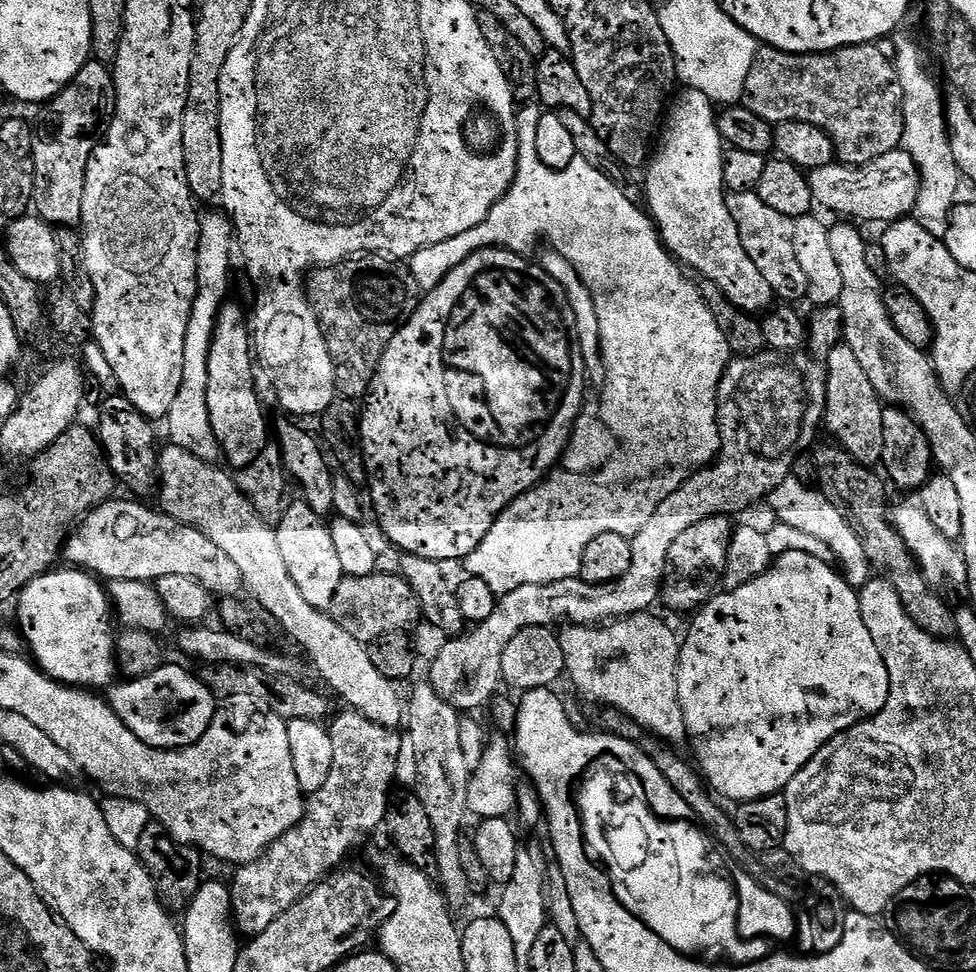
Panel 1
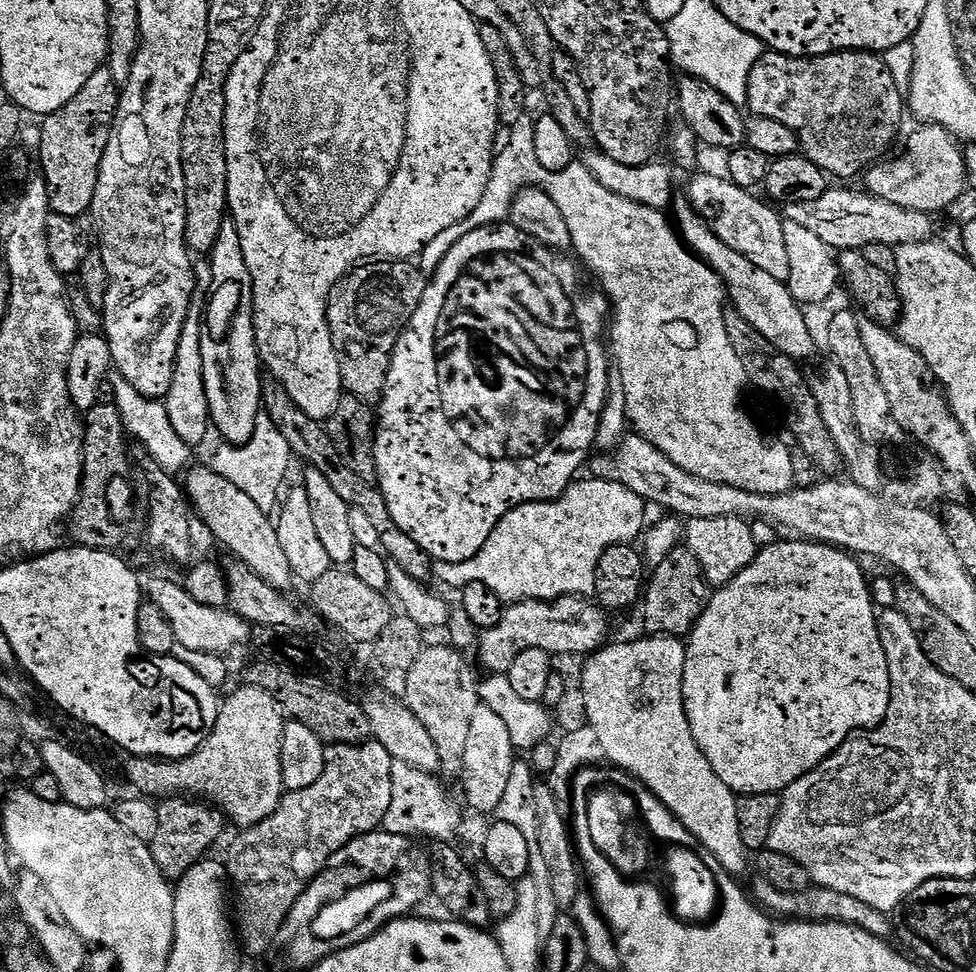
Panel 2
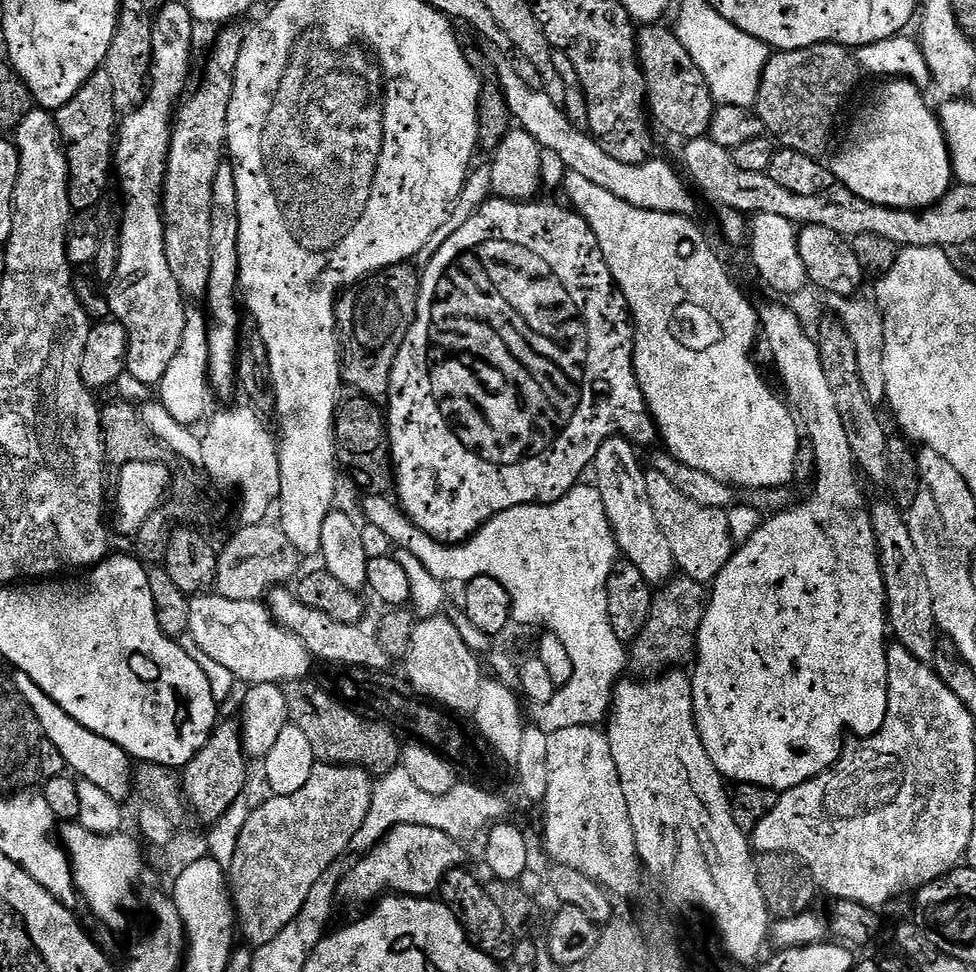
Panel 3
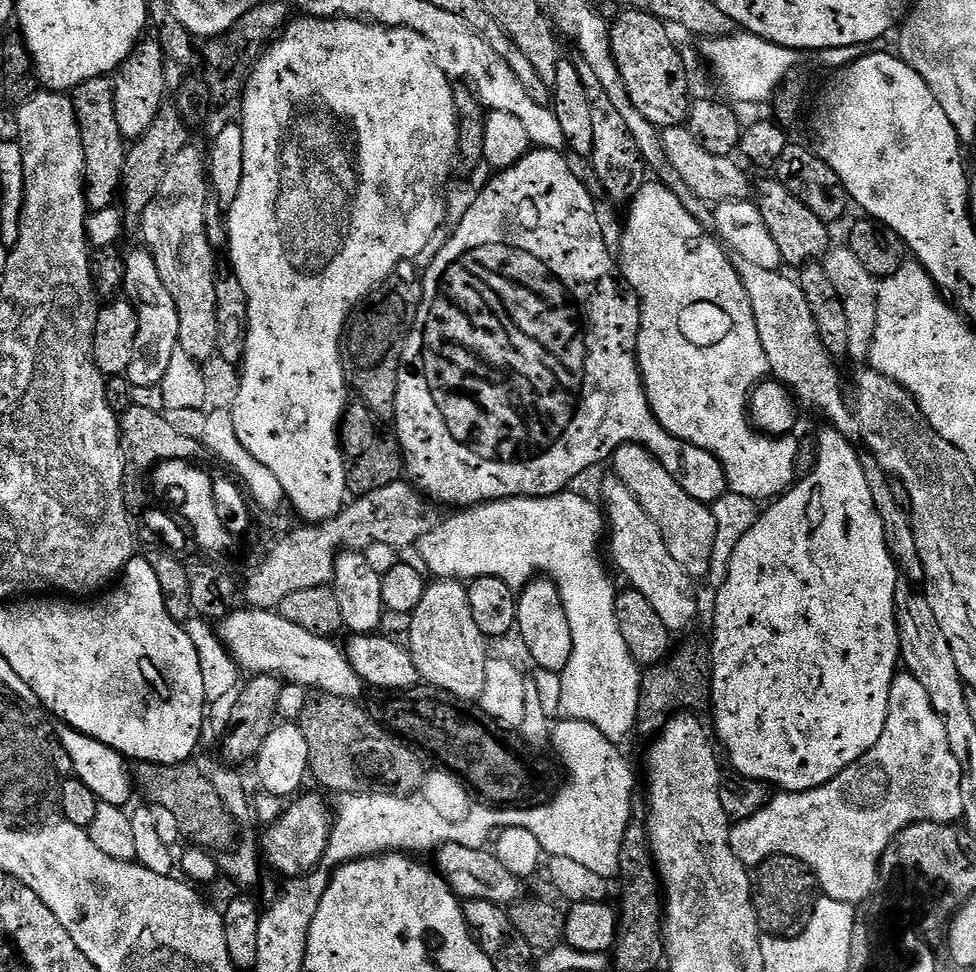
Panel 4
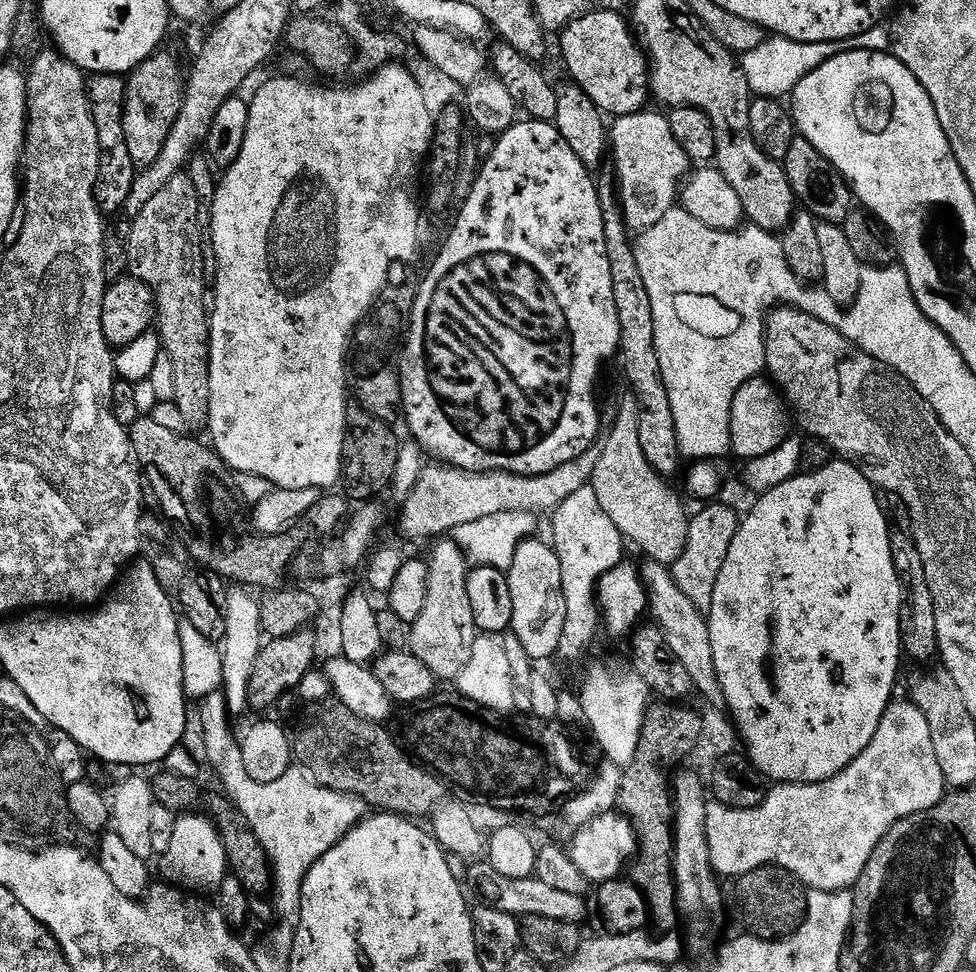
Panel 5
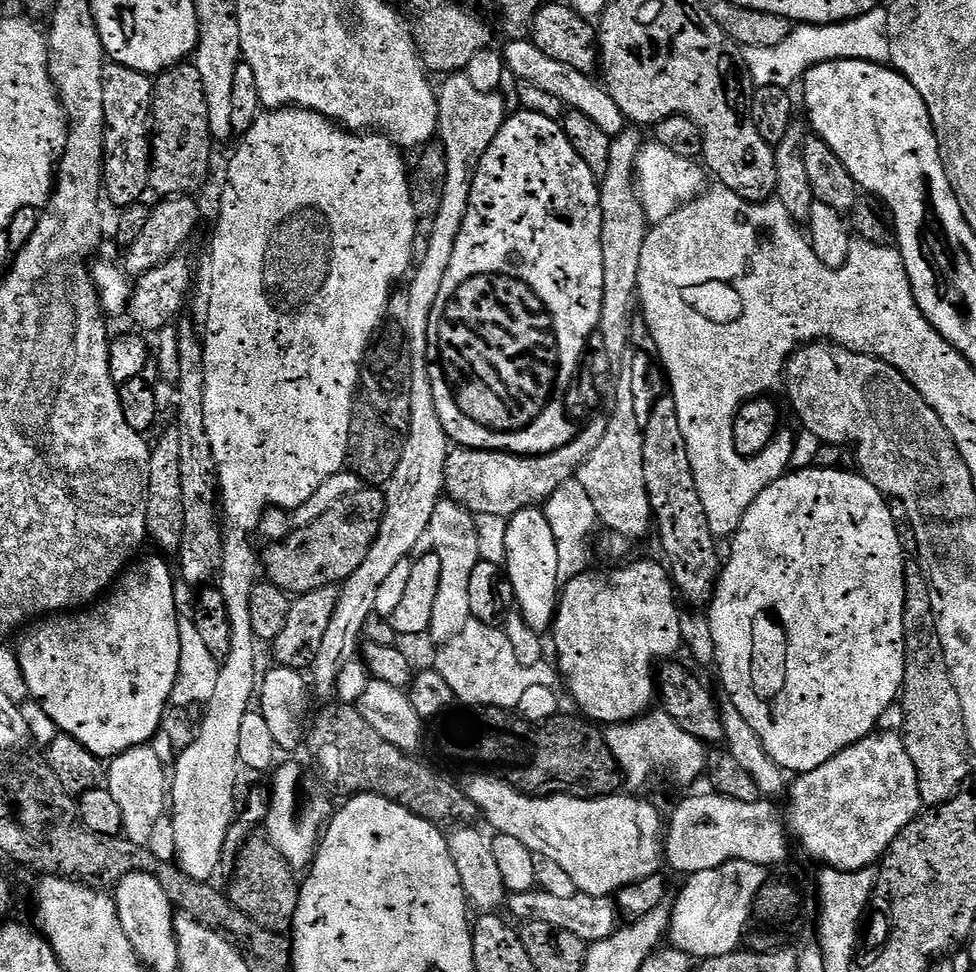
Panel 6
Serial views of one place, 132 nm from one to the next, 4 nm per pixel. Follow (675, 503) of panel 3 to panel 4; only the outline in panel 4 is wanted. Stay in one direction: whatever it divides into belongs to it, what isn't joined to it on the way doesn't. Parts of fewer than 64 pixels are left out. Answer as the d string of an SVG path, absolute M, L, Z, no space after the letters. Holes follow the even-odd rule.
M627 444L613 452L610 457L611 464L614 475L629 488L630 494L641 504L642 510L657 524L665 540L666 550L670 552L675 562L678 562L678 566L690 577L707 577L715 540L715 522L711 507L690 498L690 494L686 494L686 490L682 490L682 486L678 486L678 482L674 482L670 474L666 474L666 466L662 466L662 462L658 462L640 444Z

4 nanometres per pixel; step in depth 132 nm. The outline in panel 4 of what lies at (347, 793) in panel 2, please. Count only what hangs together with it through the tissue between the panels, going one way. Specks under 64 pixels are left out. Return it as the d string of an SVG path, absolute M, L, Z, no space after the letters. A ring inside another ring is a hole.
M304 796L293 799L292 804L281 811L278 819L272 821L263 829L264 837L260 844L264 847L264 856L268 864L276 872L281 872L284 878L306 876L319 865L332 833L333 813L324 805L318 796Z

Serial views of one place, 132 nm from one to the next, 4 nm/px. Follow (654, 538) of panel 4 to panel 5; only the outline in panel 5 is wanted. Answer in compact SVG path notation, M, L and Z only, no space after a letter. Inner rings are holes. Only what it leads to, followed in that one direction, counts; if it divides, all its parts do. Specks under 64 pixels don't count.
M645 561L641 567L641 576L645 588L648 589L649 611L656 620L657 627L663 630L670 650L681 659L683 666L691 678L693 689L700 696L710 696L714 704L722 706L727 703L721 680L718 678L717 667L714 664L714 652L711 645L707 617L699 611L692 600L685 596L676 584L671 569L664 564Z

